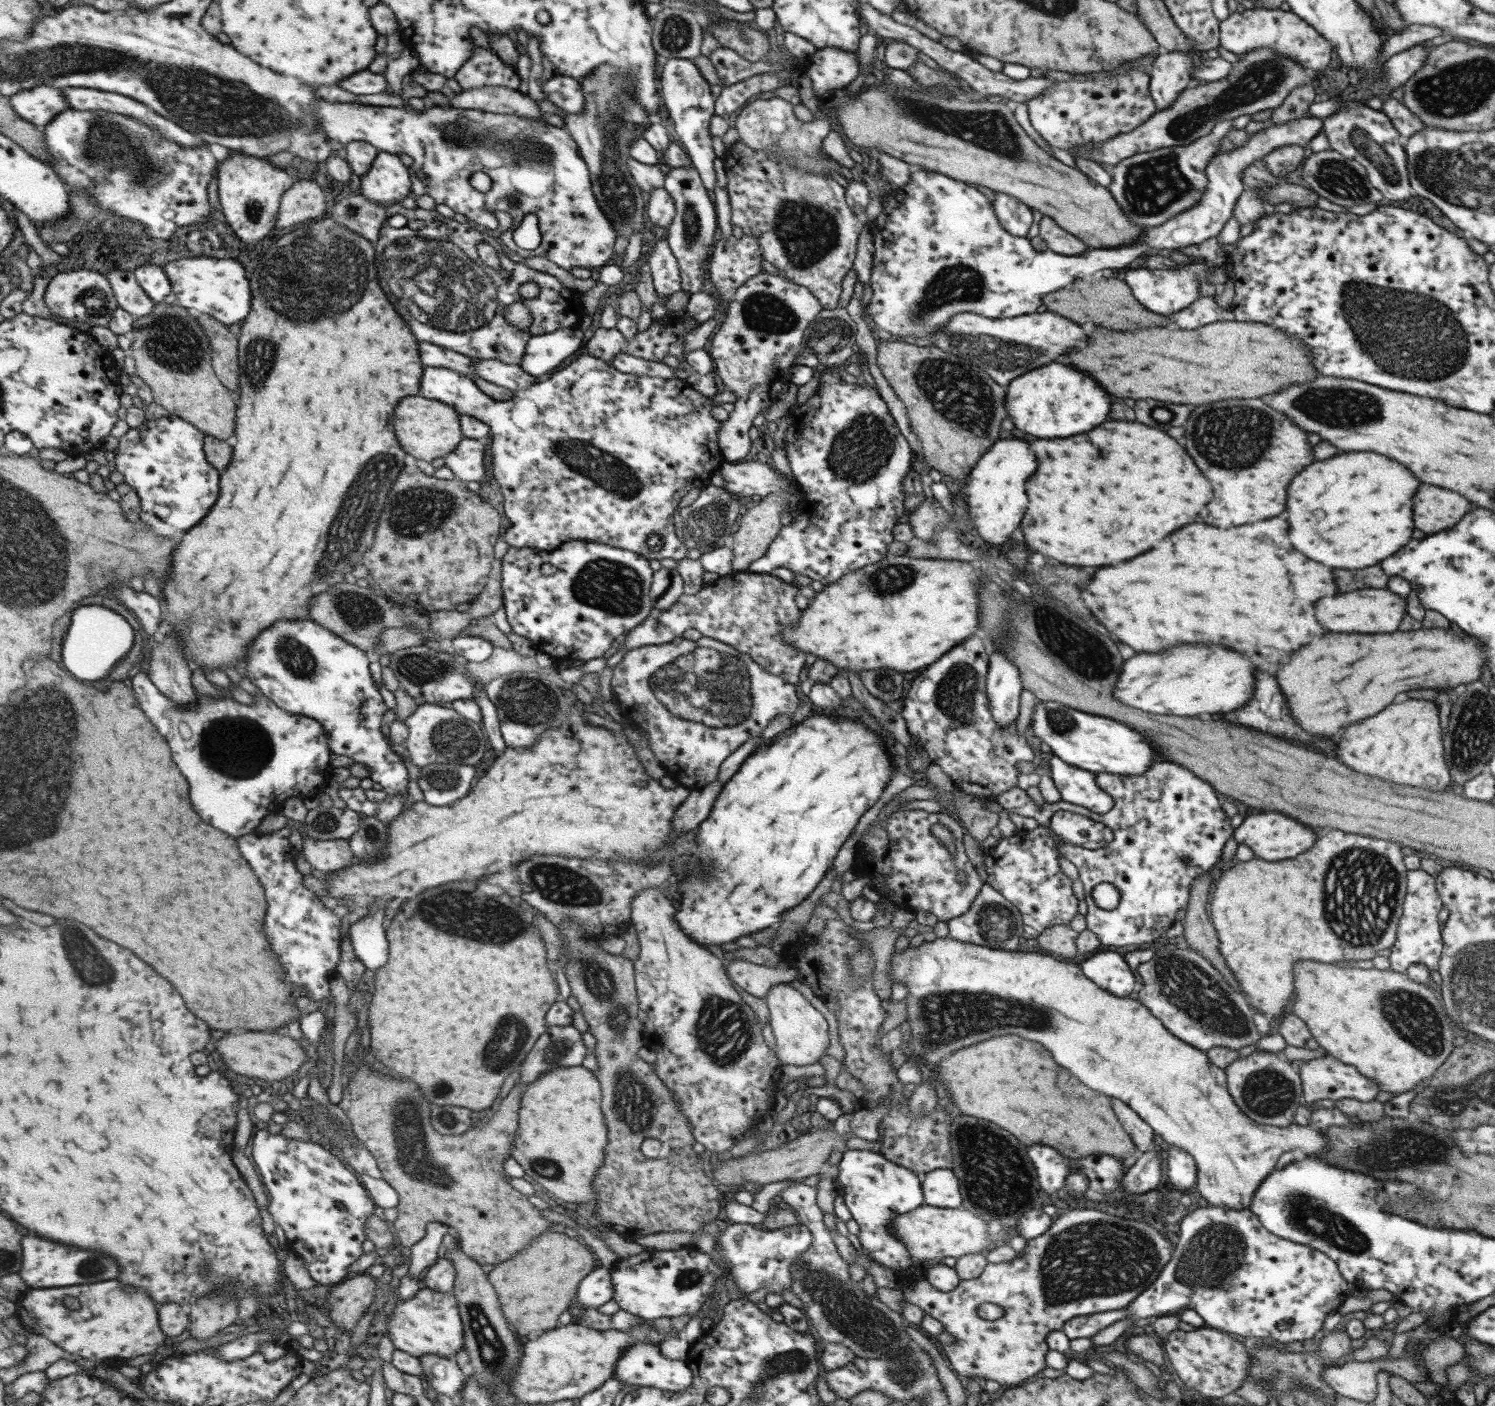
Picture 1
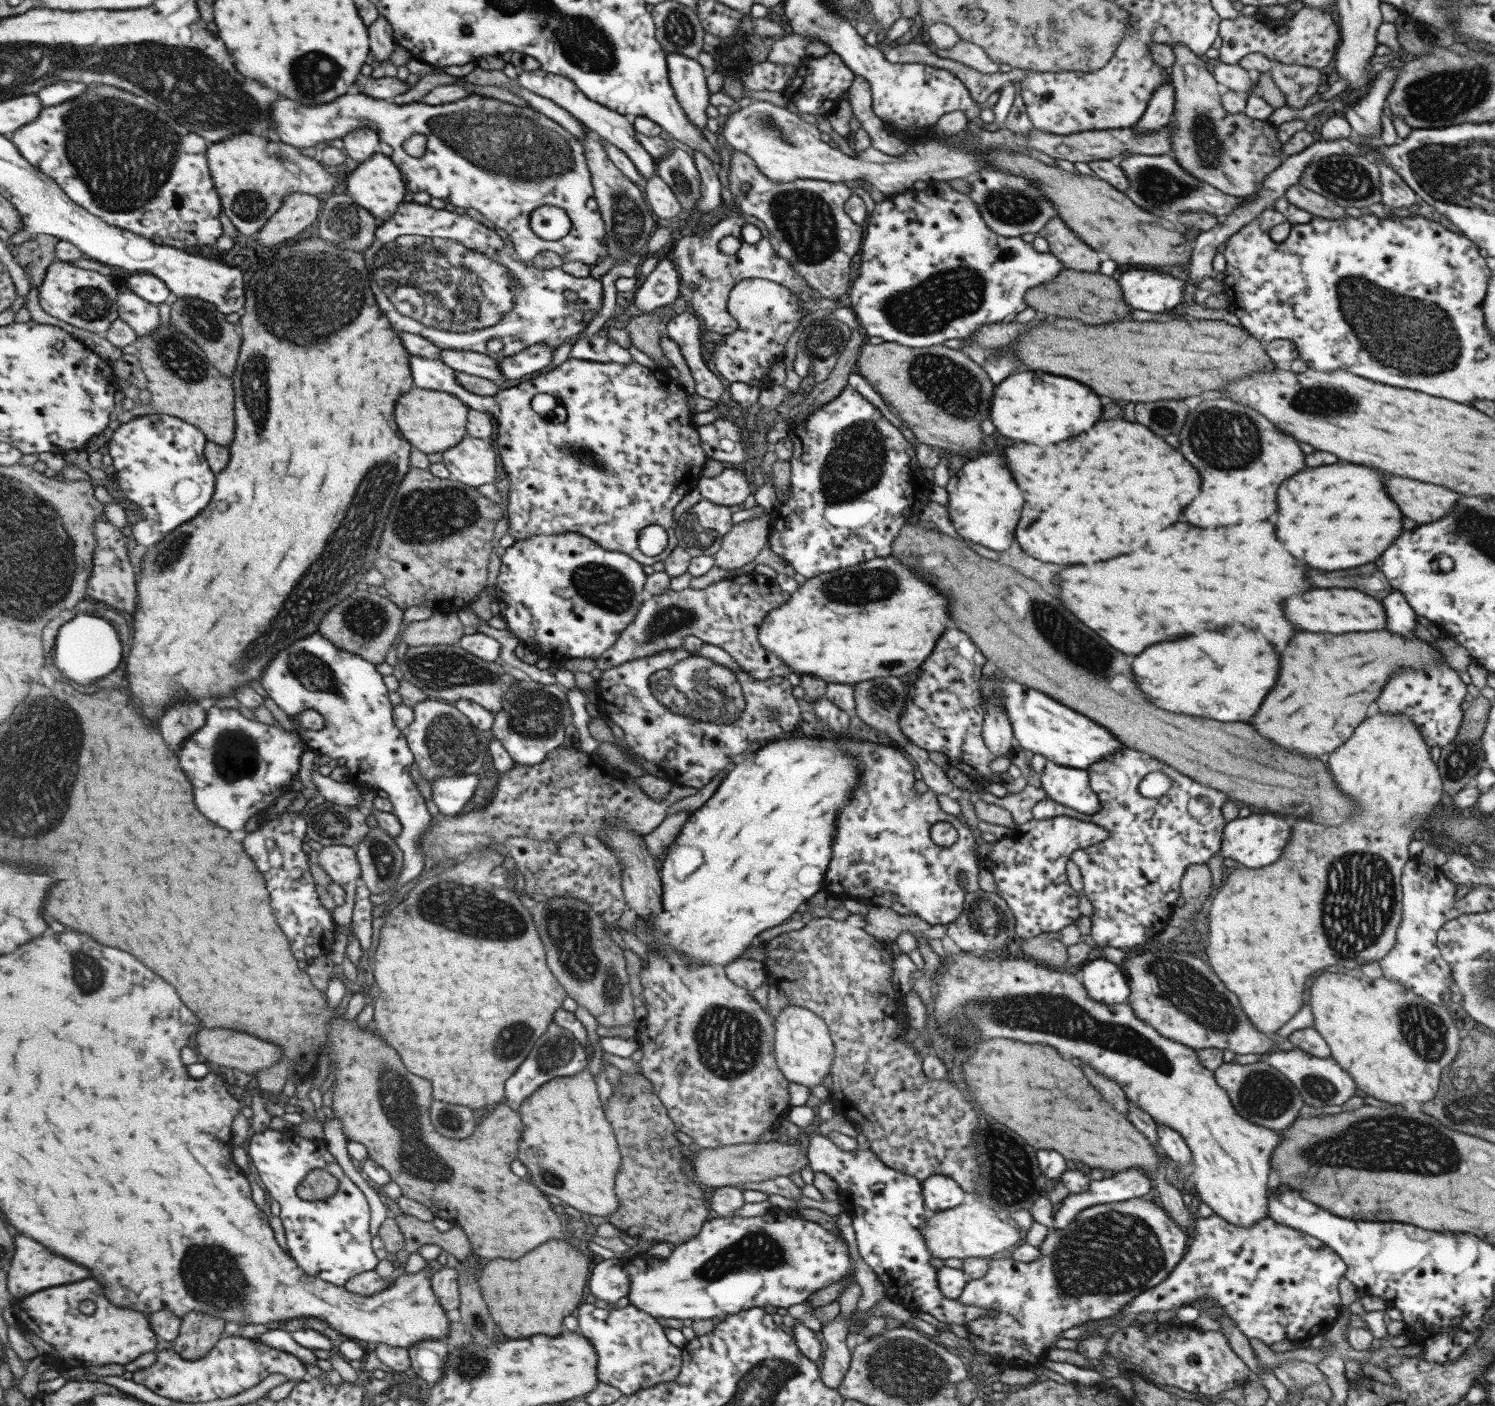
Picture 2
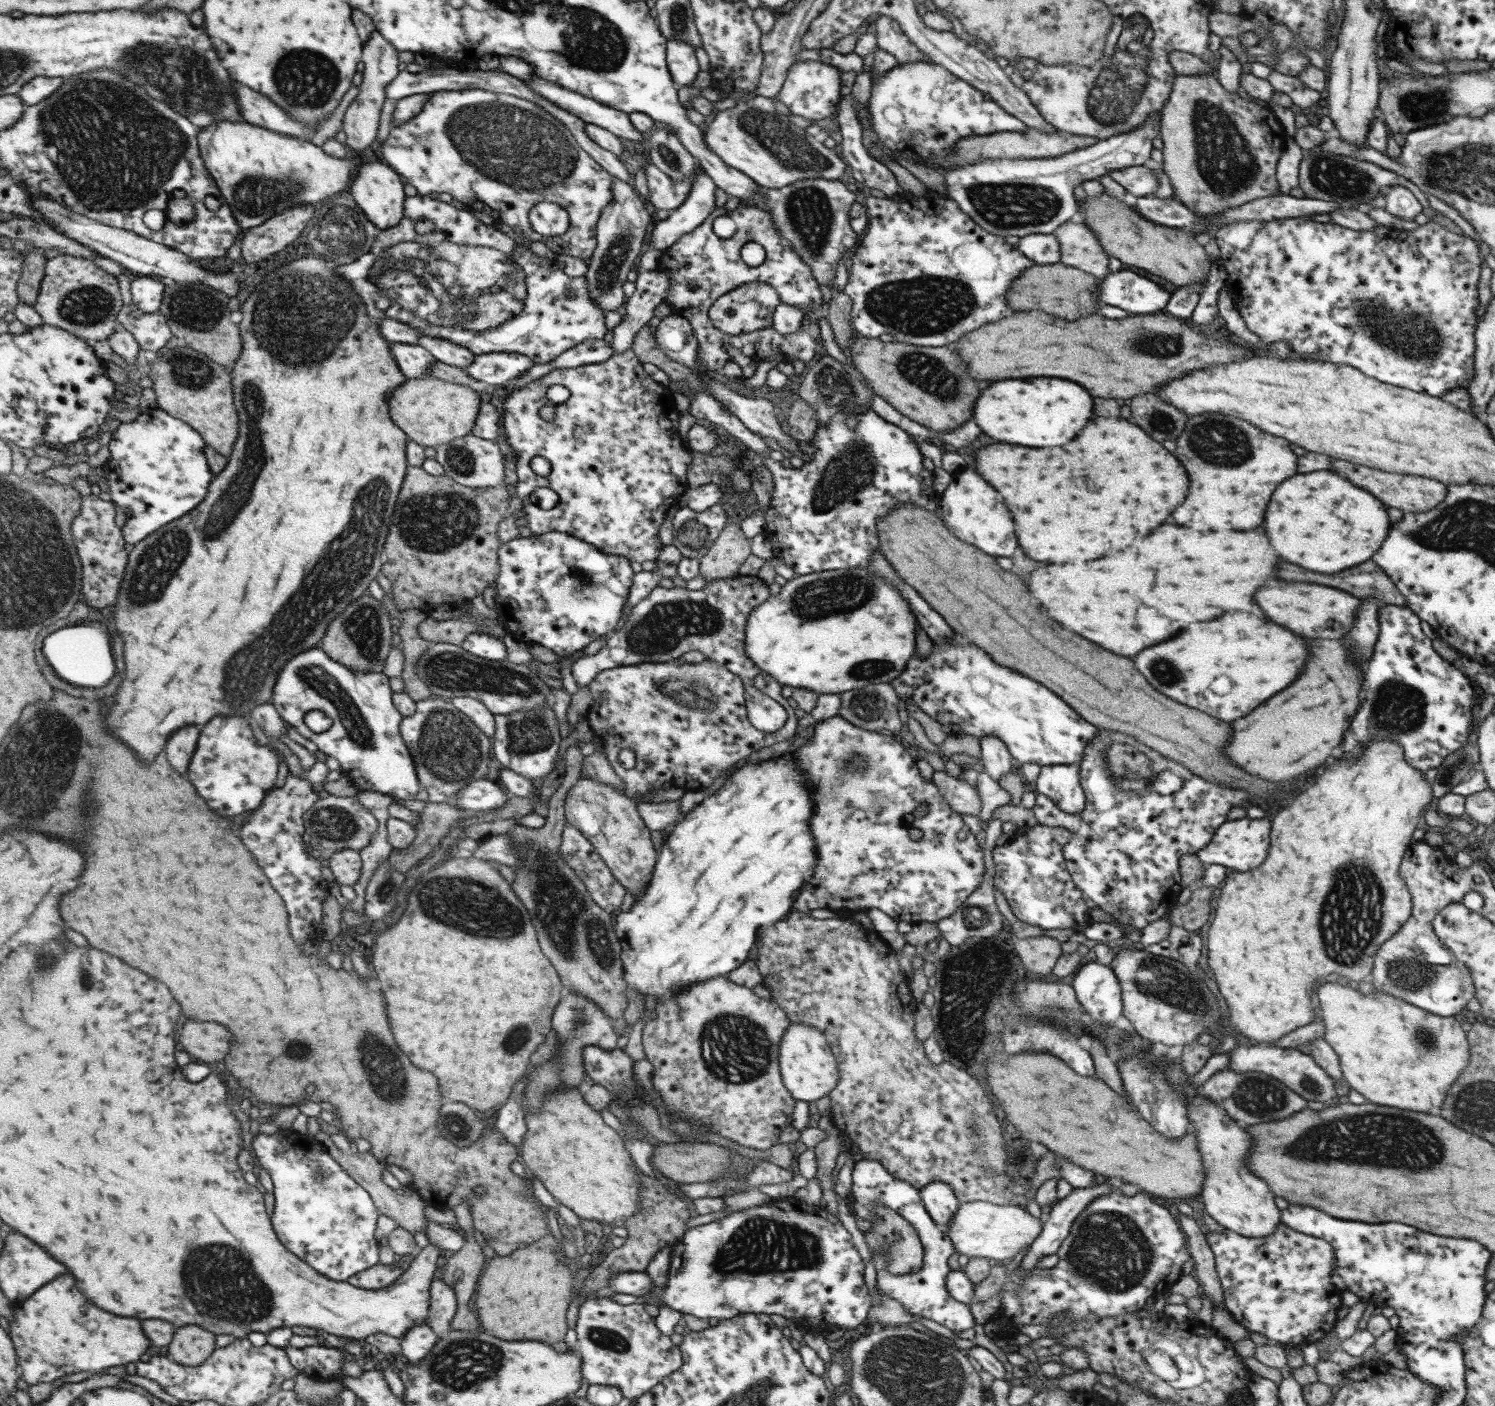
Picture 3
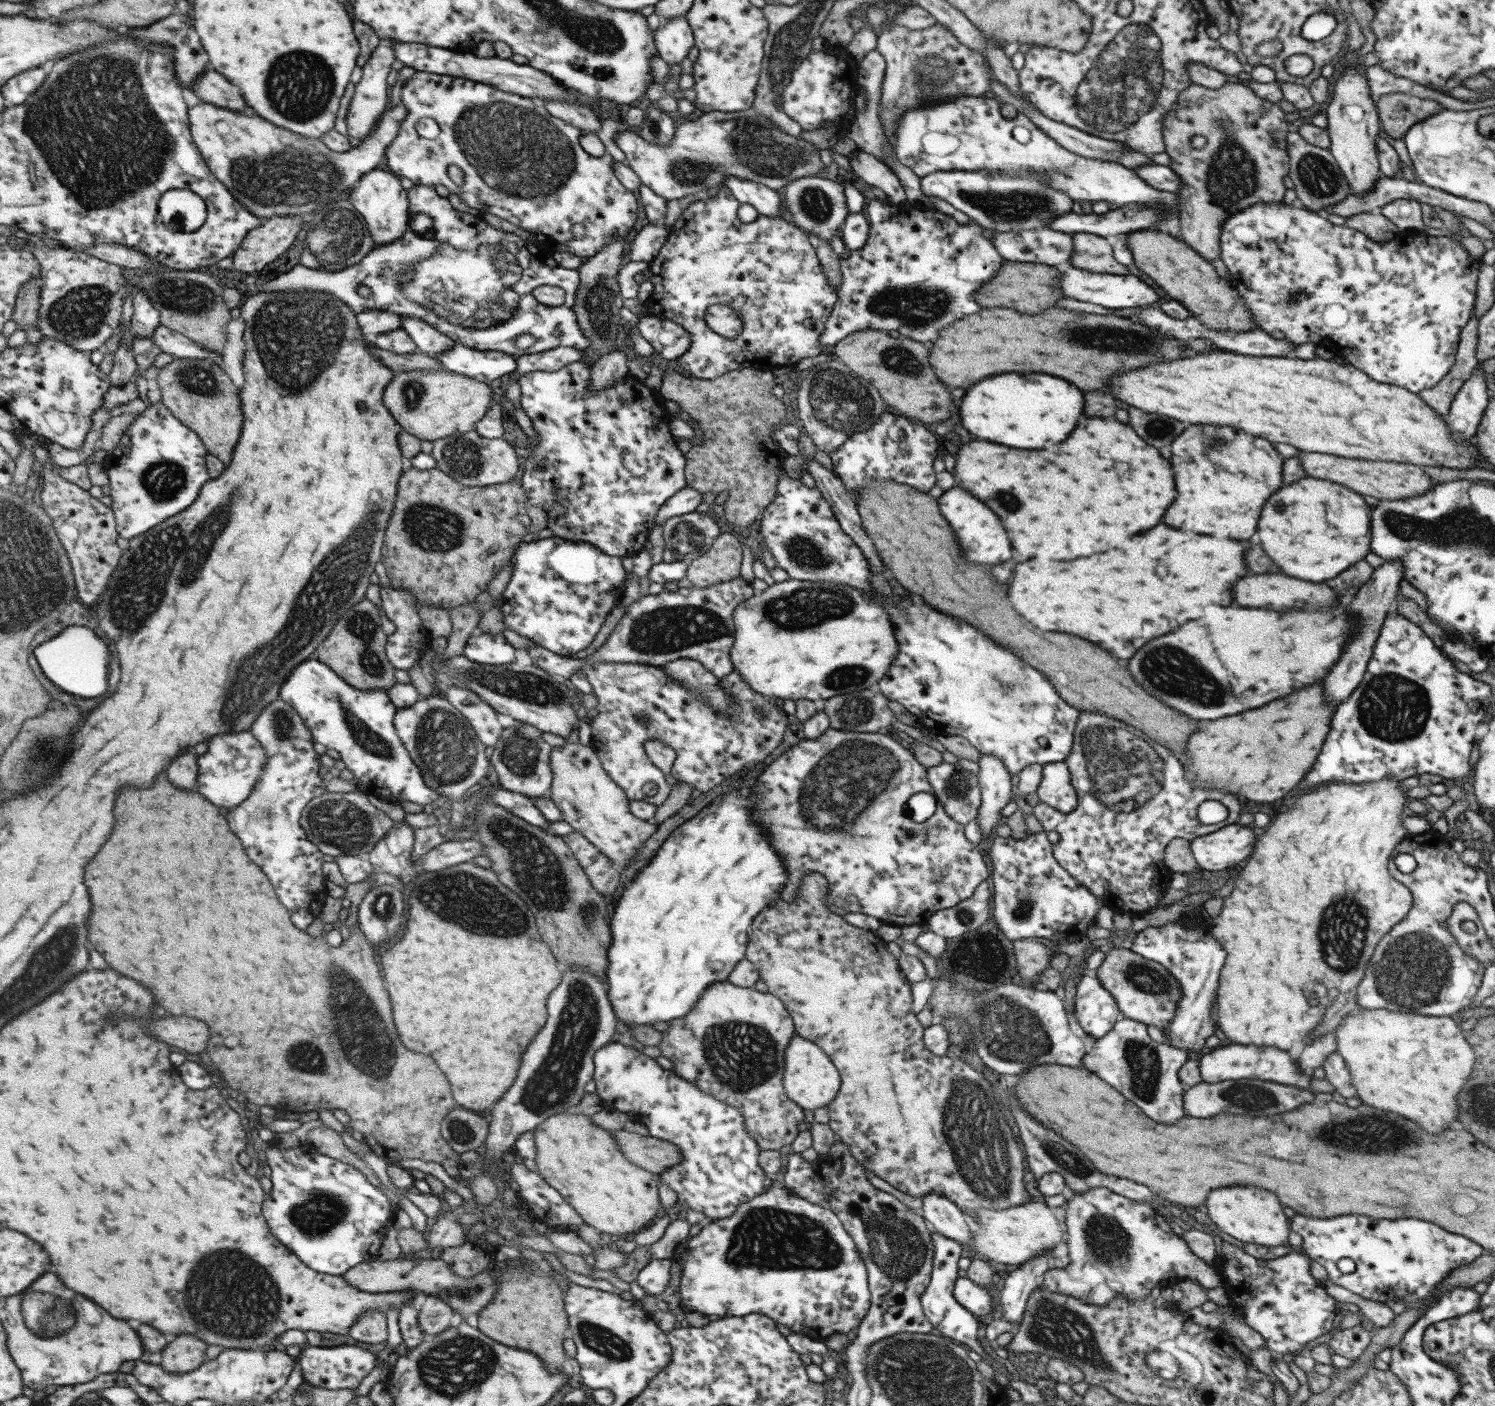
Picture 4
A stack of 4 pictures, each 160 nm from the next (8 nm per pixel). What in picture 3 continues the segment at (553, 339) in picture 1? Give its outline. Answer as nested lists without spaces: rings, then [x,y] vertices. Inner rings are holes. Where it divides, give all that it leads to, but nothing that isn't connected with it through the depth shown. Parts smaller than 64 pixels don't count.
[[[489,352],[474,355],[468,368],[463,368],[463,370],[471,380],[488,386],[504,384],[511,379],[517,380],[533,364],[531,359],[522,354]]]

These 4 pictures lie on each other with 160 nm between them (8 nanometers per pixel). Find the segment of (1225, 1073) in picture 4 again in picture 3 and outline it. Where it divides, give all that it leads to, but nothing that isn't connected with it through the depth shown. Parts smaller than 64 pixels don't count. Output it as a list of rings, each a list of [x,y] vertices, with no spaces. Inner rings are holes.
[[[1243,1044],[1237,1045],[1230,1051],[1229,1064],[1225,1068],[1227,1070],[1232,1070],[1234,1073],[1262,1072],[1267,1076],[1271,1075],[1307,1101],[1313,1100],[1313,1102],[1327,1104],[1332,1098],[1337,1097],[1333,1089],[1334,1080],[1315,1064],[1311,1055],[1305,1055],[1296,1048],[1279,1048],[1271,1044],[1251,1044],[1249,1046]]]

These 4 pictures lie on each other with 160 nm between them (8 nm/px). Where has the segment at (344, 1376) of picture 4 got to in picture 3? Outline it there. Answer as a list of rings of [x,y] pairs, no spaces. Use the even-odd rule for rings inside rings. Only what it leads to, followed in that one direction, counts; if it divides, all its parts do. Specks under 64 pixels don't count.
[[[337,1343],[328,1348],[319,1345],[303,1349],[287,1346],[285,1350],[301,1374],[319,1382],[340,1381],[343,1378],[343,1364],[355,1358],[345,1353],[344,1348]]]

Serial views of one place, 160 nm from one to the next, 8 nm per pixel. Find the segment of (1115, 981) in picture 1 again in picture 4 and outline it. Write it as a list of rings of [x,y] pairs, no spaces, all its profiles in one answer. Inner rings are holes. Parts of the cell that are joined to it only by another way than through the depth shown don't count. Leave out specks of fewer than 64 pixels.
[[[1080,976],[1075,985],[1073,1010],[1073,1022],[1094,1039],[1109,1032],[1121,1018],[1115,1000],[1096,976]]]

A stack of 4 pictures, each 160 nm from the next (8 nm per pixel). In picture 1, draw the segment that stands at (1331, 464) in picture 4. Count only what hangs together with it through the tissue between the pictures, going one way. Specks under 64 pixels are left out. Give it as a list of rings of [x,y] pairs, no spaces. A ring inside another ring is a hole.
[[[1421,484],[1413,502],[1413,522],[1417,530],[1435,534],[1455,526],[1469,508],[1471,506],[1463,496],[1445,488]]]

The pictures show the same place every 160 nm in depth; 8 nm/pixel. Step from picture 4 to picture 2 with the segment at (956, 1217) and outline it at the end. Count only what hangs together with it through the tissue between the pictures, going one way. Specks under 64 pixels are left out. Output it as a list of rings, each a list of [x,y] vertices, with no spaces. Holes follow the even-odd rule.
[[[932,1174],[920,1183],[924,1206],[928,1213],[953,1208],[963,1200],[963,1190],[947,1175]]]

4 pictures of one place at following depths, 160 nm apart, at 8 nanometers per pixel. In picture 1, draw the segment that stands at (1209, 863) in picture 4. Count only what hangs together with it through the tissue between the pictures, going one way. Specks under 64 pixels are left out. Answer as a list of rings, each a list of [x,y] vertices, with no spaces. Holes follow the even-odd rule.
[[[1269,811],[1267,814],[1259,813],[1245,817],[1241,824],[1232,831],[1232,837],[1238,844],[1247,845],[1257,856],[1265,858],[1267,862],[1277,862],[1285,858],[1293,858],[1305,850],[1309,850],[1315,842],[1315,834],[1301,826],[1296,819],[1288,815],[1279,814],[1278,811]]]

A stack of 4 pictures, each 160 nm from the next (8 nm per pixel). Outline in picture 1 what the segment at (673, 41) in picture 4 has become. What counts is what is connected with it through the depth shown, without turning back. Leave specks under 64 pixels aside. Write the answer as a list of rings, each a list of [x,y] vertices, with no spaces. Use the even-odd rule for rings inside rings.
[[[666,59],[661,63],[659,79],[659,94],[662,104],[668,112],[668,125],[671,133],[687,153],[692,167],[698,172],[702,186],[709,192],[715,186],[715,171],[713,159],[715,154],[711,149],[709,120],[713,116],[715,97],[709,91],[710,84],[701,77],[692,60]]]

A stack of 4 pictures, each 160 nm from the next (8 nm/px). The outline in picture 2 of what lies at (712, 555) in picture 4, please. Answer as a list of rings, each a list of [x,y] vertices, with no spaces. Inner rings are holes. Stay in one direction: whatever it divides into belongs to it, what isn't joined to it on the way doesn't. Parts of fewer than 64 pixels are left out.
[[[768,516],[734,524],[723,535],[720,547],[713,554],[714,565],[725,570],[741,568],[751,562],[759,550],[766,546],[769,534]]]

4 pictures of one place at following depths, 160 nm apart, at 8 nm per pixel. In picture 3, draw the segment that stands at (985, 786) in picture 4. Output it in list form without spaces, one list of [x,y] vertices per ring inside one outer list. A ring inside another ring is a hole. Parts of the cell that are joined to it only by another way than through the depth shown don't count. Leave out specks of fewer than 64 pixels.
[[[987,735],[979,740],[980,755],[979,764],[995,782],[1006,772],[1011,770],[1011,755],[1006,744],[995,735]]]

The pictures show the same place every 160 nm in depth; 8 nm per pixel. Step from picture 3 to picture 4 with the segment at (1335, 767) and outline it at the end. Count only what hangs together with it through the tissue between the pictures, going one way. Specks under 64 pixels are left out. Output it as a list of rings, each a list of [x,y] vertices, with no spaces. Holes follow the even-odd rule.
[[[1385,777],[1373,782],[1353,784],[1353,783],[1323,783],[1322,785],[1302,791],[1297,795],[1293,805],[1286,812],[1275,816],[1273,822],[1269,822],[1269,827],[1262,836],[1254,843],[1253,852],[1247,858],[1245,866],[1233,880],[1233,890],[1226,898],[1223,898],[1223,906],[1220,913],[1211,919],[1211,937],[1219,943],[1219,946],[1227,952],[1219,971],[1219,984],[1217,985],[1217,1024],[1221,1032],[1229,1038],[1232,1043],[1240,1045],[1255,1045],[1258,1047],[1275,1047],[1282,1051],[1287,1051],[1293,1042],[1303,1041],[1303,1037],[1313,1030],[1322,1019],[1325,1007],[1309,1006],[1305,998],[1301,998],[1303,986],[1307,982],[1321,980],[1327,976],[1327,980],[1335,982],[1337,992],[1343,994],[1349,992],[1351,988],[1356,988],[1365,970],[1365,962],[1371,958],[1371,952],[1377,944],[1377,940],[1392,928],[1397,922],[1403,920],[1407,911],[1411,909],[1412,898],[1409,890],[1395,881],[1395,878],[1387,872],[1387,862],[1391,862],[1394,849],[1408,836],[1407,830],[1402,823],[1403,804],[1405,804],[1406,792],[1399,788],[1400,781]]]

